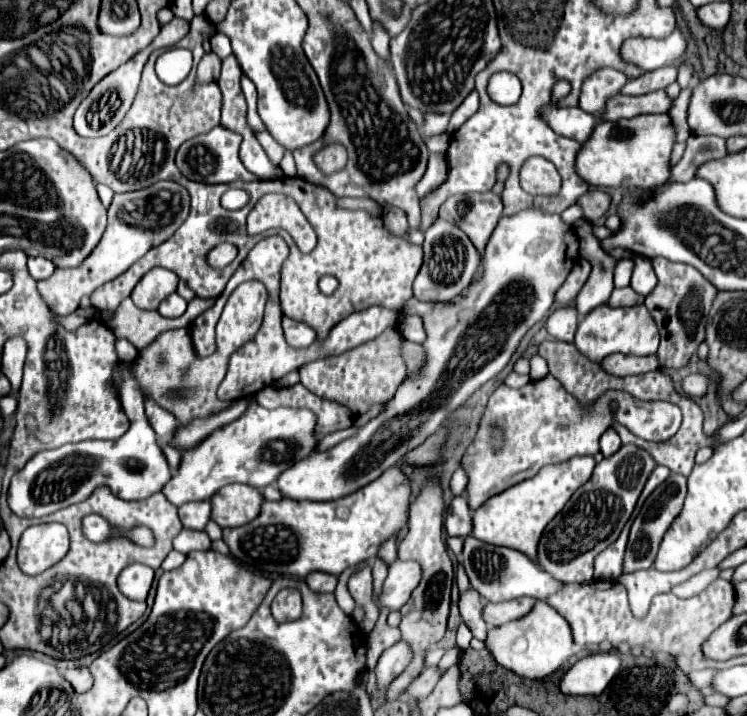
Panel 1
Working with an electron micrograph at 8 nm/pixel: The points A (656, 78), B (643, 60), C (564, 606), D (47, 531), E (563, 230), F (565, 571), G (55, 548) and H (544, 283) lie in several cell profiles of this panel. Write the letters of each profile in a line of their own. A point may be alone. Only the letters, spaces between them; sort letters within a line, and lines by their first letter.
A
B
C
D G
E H
F

